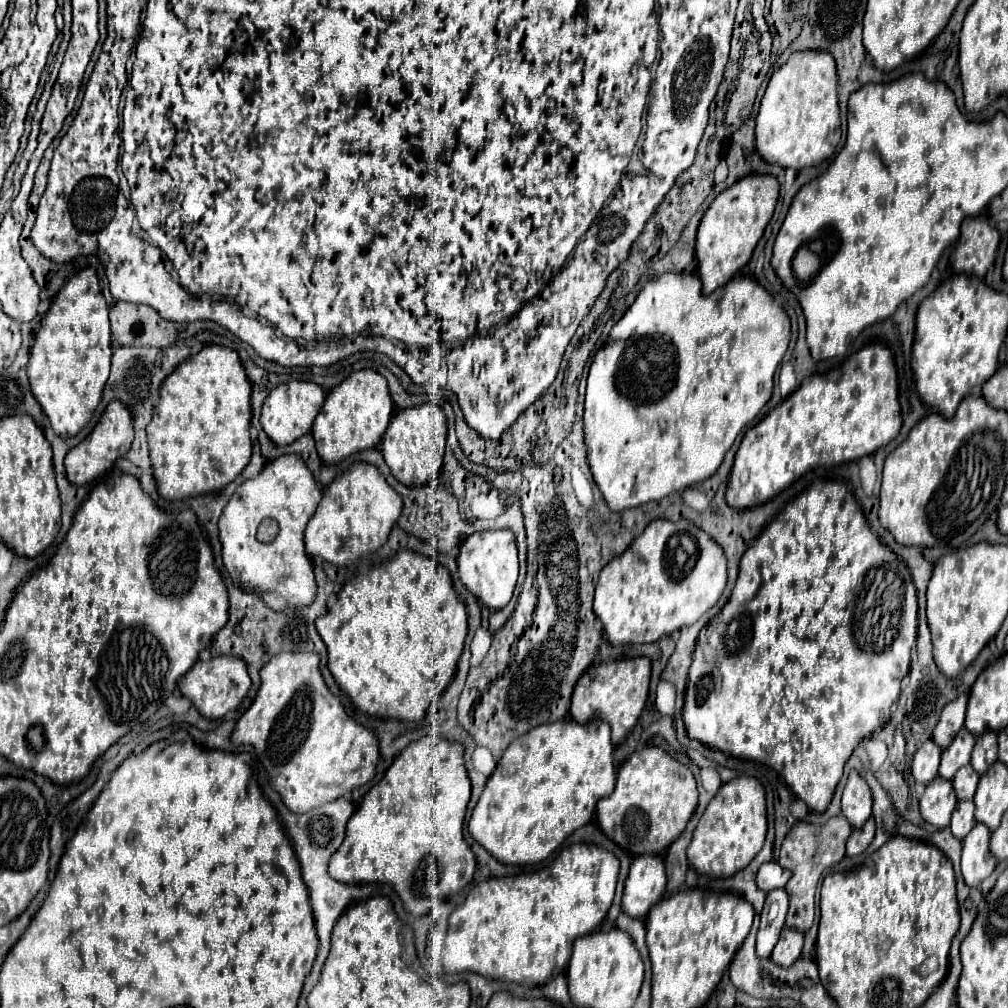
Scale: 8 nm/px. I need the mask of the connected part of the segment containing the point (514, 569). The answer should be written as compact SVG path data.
M510 529L500 531L478 531L472 533L460 545L458 555L458 569L460 579L474 597L478 597L490 609L502 609L512 599L516 579L518 579L518 551L516 551L516 537Z

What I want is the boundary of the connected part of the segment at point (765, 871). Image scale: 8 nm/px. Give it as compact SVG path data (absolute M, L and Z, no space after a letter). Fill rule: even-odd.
M768 861L764 863L760 869L758 869L758 875L756 875L756 883L760 889L764 889L766 893L778 889L778 887L784 887L788 881L790 881L792 873L790 869L782 867L778 861Z

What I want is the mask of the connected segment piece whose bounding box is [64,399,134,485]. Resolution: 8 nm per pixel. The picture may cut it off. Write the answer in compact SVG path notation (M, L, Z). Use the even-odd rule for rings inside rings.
M114 399L112 403L108 403L108 407L102 413L94 431L66 455L64 467L66 467L68 481L74 483L74 485L84 485L84 483L100 477L102 473L106 473L116 463L118 457L124 457L128 453L128 449L132 445L132 439L134 439L132 415L120 401Z

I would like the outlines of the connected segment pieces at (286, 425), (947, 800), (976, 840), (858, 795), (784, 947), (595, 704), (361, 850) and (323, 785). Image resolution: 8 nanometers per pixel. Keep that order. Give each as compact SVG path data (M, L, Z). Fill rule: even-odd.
M308 381L282 383L264 399L262 417L260 417L262 429L276 445L288 445L290 441L296 441L298 437L310 433L312 421L322 409L322 403L324 403L324 389L320 385Z
M936 777L924 789L924 795L920 799L920 813L928 823L942 829L942 827L950 825L950 815L956 807L956 801L958 799L956 799L952 781Z
M976 823L962 841L960 869L966 885L970 887L978 887L994 871L998 863L996 857L990 853L988 841L990 841L990 831L982 823Z
M852 769L842 793L842 813L854 829L862 827L872 815L872 789L862 781L862 777Z
M784 927L770 959L780 967L790 967L802 955L802 941L804 941L804 935L798 929Z
M648 657L594 663L590 669L586 669L586 673L578 679L574 687L570 715L578 723L590 721L594 717L608 721L612 729L612 741L618 745L638 723L638 717L648 699L648 685L650 685L650 659Z
M426 735L410 743L390 765L380 783L362 799L354 817L346 825L346 841L330 859L330 875L342 883L390 883L412 915L426 915L434 903L432 897L450 897L466 887L476 871L476 857L464 841L462 827L470 801L470 779L464 763L464 745Z
M314 651L280 653L274 655L260 669L262 685L256 693L250 709L238 719L232 731L232 743L252 745L258 759L270 773L272 787L282 795L286 807L294 813L308 813L316 807L332 803L344 793L354 791L376 777L376 765L380 761L380 741L376 733L354 719L350 719L338 697L330 693L320 673L320 655Z

